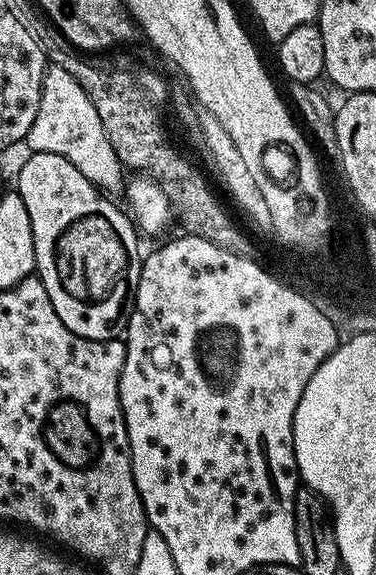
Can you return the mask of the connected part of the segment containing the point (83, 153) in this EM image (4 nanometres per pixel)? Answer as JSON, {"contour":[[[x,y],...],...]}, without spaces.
{"contour":[[[50,64],[45,70],[39,110],[28,130],[25,145],[30,152],[58,153],[67,157],[83,173],[83,177],[111,197],[124,192],[125,173],[106,137],[95,105],[91,104],[82,86],[61,66]]]}

